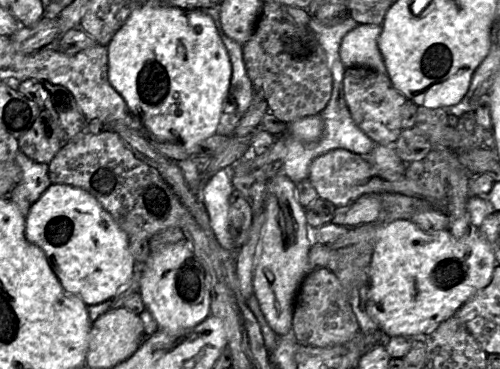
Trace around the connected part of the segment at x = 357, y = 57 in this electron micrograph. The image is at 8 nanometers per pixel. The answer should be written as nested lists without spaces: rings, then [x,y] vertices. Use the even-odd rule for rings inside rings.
[[[358,24],[342,39],[340,58],[346,68],[364,66],[387,74],[378,38],[382,24]]]

